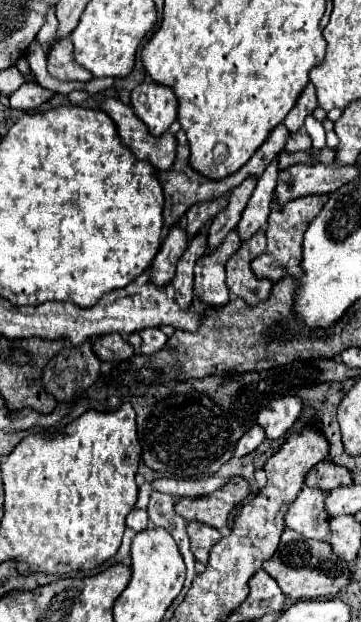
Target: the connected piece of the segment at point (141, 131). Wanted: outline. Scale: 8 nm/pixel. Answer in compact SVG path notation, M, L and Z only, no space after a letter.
M105 99L101 109L115 121L121 141L133 151L137 159L151 161L151 165L159 171L171 169L177 153L177 139L171 131L153 137L145 123L141 123L141 119L133 113L133 109L119 99Z

